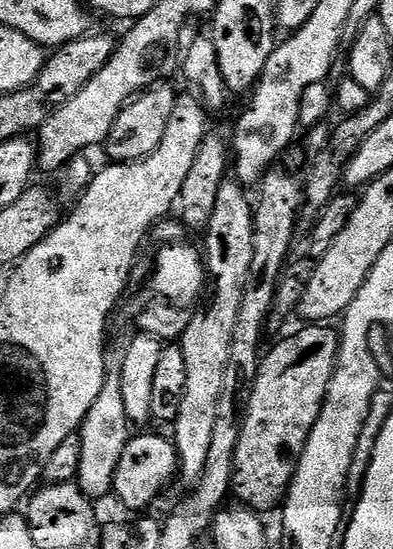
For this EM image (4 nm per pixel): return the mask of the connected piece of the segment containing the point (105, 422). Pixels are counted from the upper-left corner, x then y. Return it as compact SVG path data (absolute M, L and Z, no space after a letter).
M107 371L104 390L100 390L100 398L92 402L92 410L88 410L88 414L82 420L80 435L80 470L76 483L85 496L109 497L114 487L114 475L120 462L120 454L124 454L124 446L132 435L132 425L124 410L124 394L120 394L120 371Z

